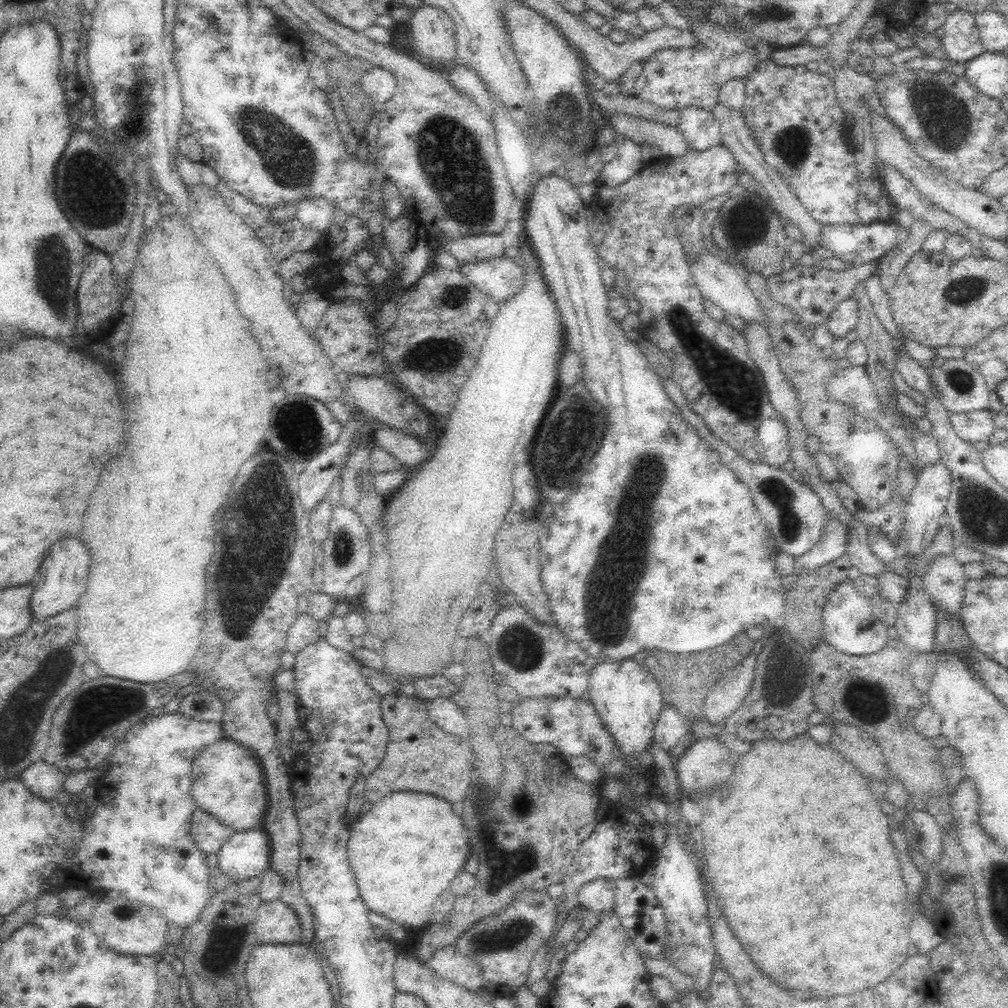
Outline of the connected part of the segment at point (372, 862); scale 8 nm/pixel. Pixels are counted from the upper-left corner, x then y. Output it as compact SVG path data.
M392 792L386 797L380 799L380 802L376 801L372 805L372 810L368 810L360 822L356 824L356 828L349 833L349 839L347 842L347 854L349 856L350 866L352 867L354 878L359 888L359 893L365 902L365 905L370 911L380 912L386 918L390 918L397 925L404 928L416 928L416 926L422 926L430 920L430 912L432 912L432 906L434 906L434 900L450 886L450 882L460 874L460 870L464 870L464 862L466 858L470 857L471 845L469 844L468 830L464 828L462 820L460 820L460 814L454 812L452 804L442 800L442 798L436 798L436 796L430 796L430 794L422 794L422 792Z

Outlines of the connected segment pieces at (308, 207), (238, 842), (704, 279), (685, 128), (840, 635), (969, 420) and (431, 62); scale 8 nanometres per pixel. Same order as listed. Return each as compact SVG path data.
M310 197L302 199L295 207L296 217L304 227L328 236L328 228L334 224L332 216L335 212L328 200L324 197Z
M235 831L216 854L220 870L236 880L257 877L270 869L271 848L266 831Z
M703 251L699 258L701 258L699 261L696 259L690 263L694 280L701 290L703 298L707 298L716 306L720 306L725 315L736 316L744 320L746 324L754 322L766 327L768 324L766 313L764 313L764 309L760 306L758 299L753 295L751 287L747 284L742 273L728 264L728 260L720 259L716 255L708 253L708 251Z
M689 107L680 111L677 127L685 134L694 151L703 151L718 145L721 140L721 123L712 110Z
M844 580L838 584L825 598L822 604L823 612L819 619L822 620L822 635L828 644L831 644L846 655L870 655L885 648L889 636L888 627L873 613L869 596L858 593L855 582Z
M989 409L967 413L950 413L954 430L958 436L975 446L988 444L996 428Z
M423 3L407 24L412 53L430 69L448 71L456 65L458 41L453 20L441 8Z

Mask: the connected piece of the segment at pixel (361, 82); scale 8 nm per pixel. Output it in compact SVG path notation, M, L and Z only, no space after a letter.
M372 67L364 73L358 73L358 85L374 104L386 104L397 91L396 78L384 68Z

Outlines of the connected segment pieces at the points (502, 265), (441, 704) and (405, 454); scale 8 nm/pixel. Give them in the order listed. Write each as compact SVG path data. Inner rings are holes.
M503 254L480 262L462 262L459 270L468 282L486 292L497 303L514 296L524 280L524 271L519 262Z
M448 697L424 699L429 712L429 719L442 731L449 735L465 738L469 732L469 722L463 712L463 707Z
M388 426L374 432L373 442L406 467L416 468L431 455L432 446Z

